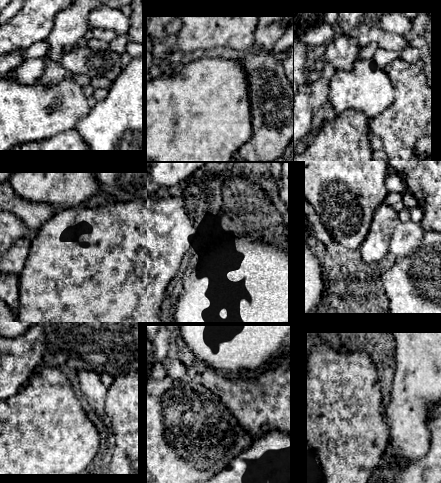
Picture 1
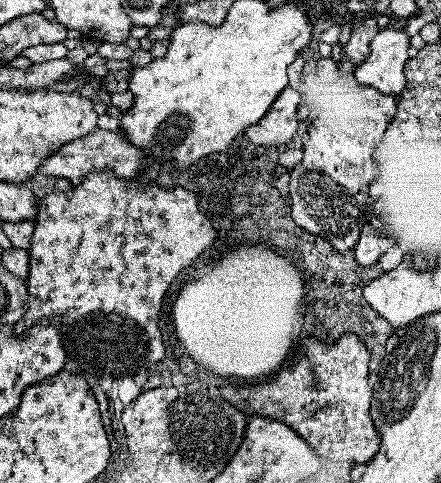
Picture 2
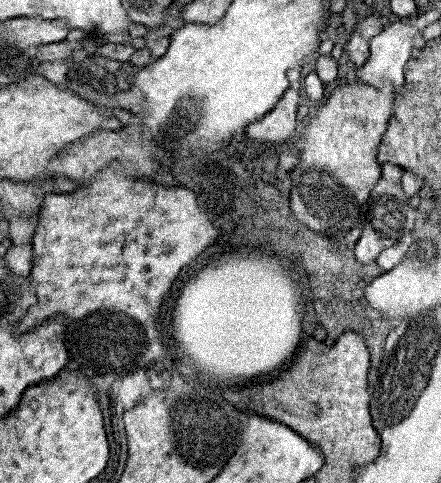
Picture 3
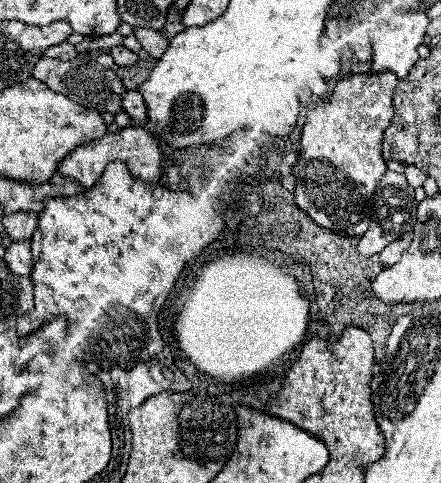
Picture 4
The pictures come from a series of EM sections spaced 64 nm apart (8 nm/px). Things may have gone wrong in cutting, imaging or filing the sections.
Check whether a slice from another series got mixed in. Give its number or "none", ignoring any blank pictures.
none

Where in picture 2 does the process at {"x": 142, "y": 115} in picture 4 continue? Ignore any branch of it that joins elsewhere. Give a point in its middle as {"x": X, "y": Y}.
{"x": 123, "y": 102}

